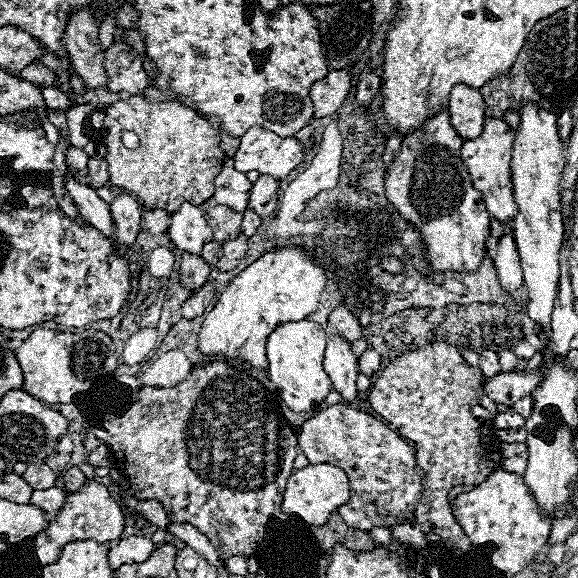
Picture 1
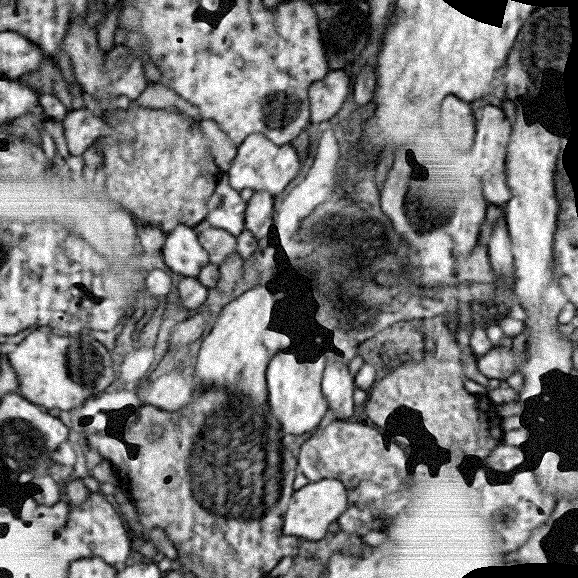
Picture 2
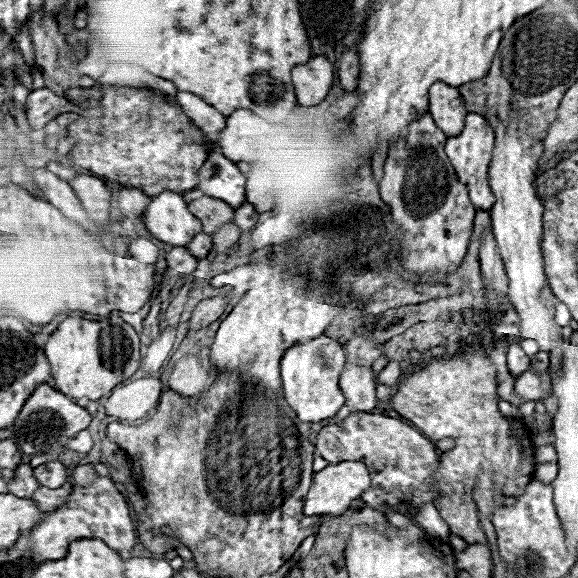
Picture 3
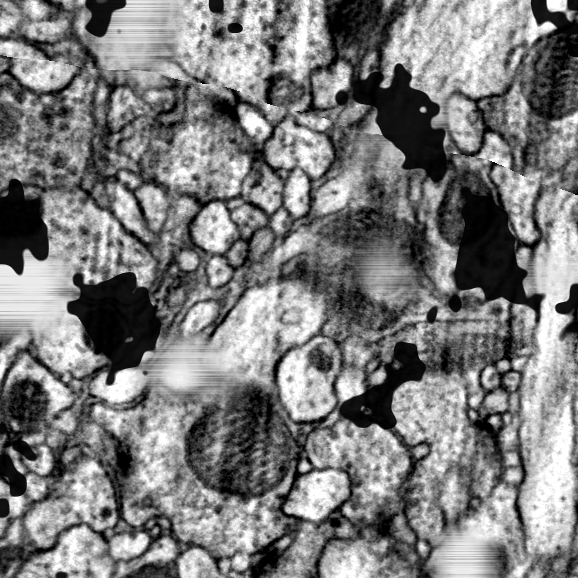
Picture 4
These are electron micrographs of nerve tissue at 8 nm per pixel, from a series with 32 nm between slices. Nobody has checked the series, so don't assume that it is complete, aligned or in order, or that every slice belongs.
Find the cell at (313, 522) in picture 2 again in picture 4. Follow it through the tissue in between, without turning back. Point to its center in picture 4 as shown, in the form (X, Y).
(314, 497)

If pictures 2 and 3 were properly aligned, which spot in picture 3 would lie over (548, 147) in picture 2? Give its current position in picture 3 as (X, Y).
(530, 150)

